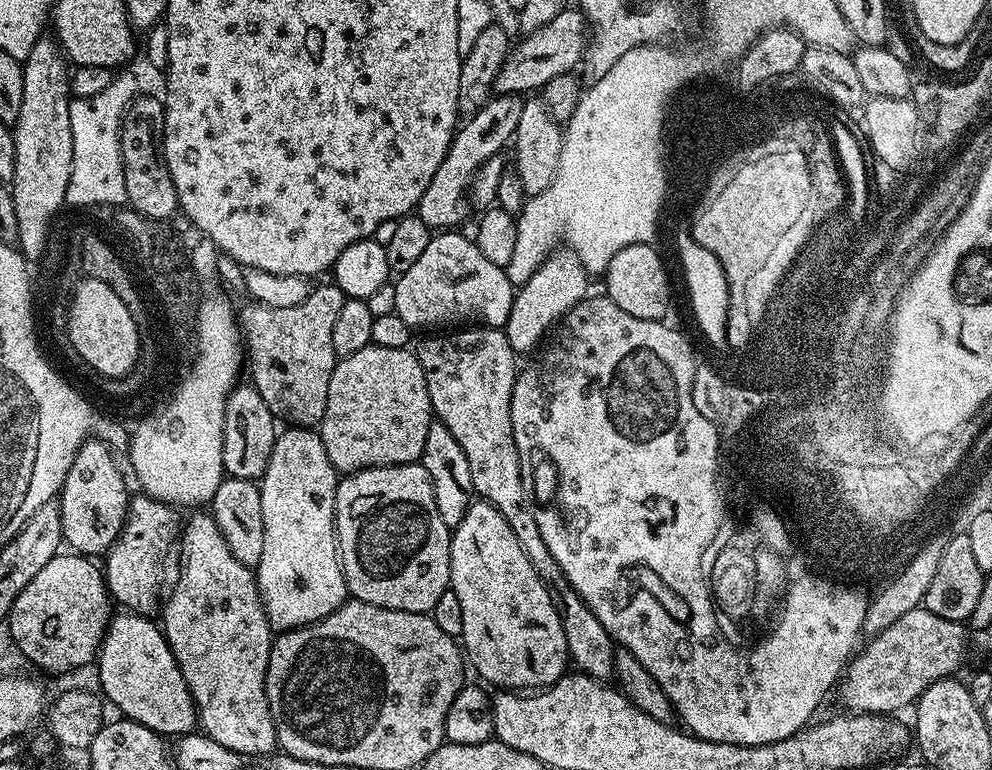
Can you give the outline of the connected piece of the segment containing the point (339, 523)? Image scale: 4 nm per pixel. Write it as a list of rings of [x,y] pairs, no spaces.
[[[391,464],[345,475],[336,486],[336,547],[349,593],[379,608],[431,613],[434,602],[450,588],[452,533],[434,503],[434,486],[424,465]]]

